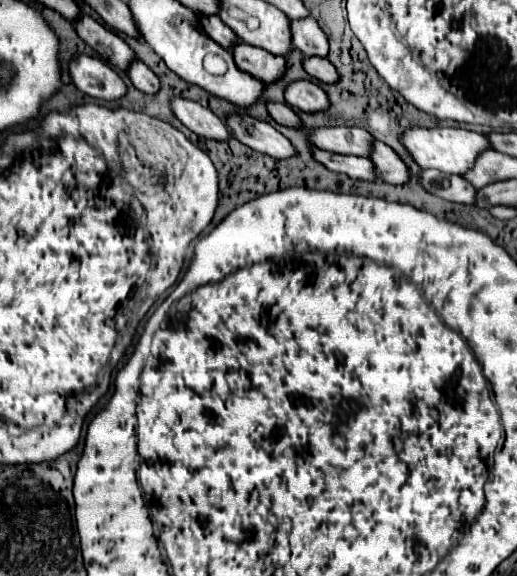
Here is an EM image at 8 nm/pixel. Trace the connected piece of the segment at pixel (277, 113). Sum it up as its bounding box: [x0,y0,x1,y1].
[266,100,300,126]

